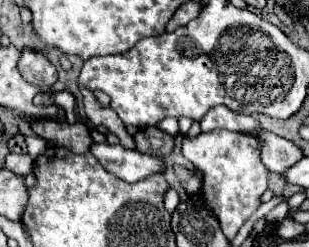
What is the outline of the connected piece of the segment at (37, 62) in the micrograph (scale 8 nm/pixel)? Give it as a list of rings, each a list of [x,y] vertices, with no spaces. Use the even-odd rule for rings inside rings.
[[[26,49],[21,53],[18,69],[27,81],[35,82],[41,87],[53,87],[57,81],[57,69],[47,61],[43,53]]]

